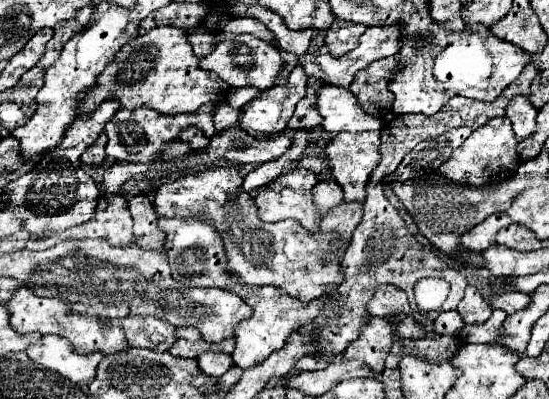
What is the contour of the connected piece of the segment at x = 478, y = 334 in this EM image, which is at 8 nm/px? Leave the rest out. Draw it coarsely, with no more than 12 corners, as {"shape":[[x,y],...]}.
{"shape":[[495,309],[481,325],[465,325],[465,343],[491,343],[507,313]]}

